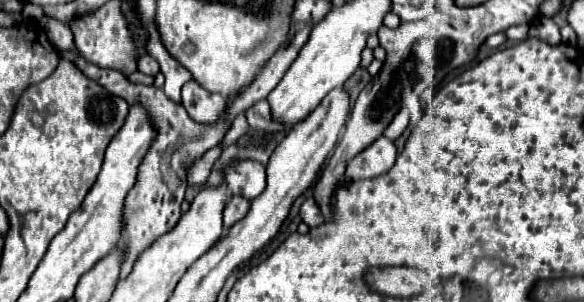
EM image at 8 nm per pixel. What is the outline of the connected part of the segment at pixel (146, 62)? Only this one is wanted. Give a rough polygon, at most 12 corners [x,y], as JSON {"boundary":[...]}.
{"boundary":[[149,54],[139,58],[137,68],[149,76],[159,74],[159,64]]}

